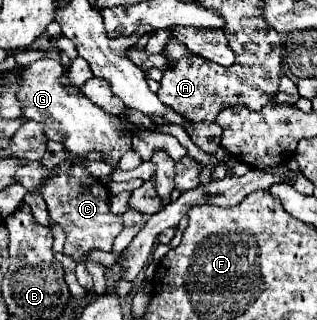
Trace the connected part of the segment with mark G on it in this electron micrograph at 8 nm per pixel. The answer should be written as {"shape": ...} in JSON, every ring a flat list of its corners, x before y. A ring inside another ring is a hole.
{"shape":[[40,59,22,67,20,89,16,93,16,99,20,101,20,107,22,107,22,115,26,119,38,121,44,127,46,135,52,141,60,141,70,153,88,155,92,151,98,151,104,155,104,161,116,169,120,157,126,151,130,151,130,139,120,137,125,136,129,131,116,115,102,111,84,95,70,93,60,83,62,73,64,69,60,59]]}

